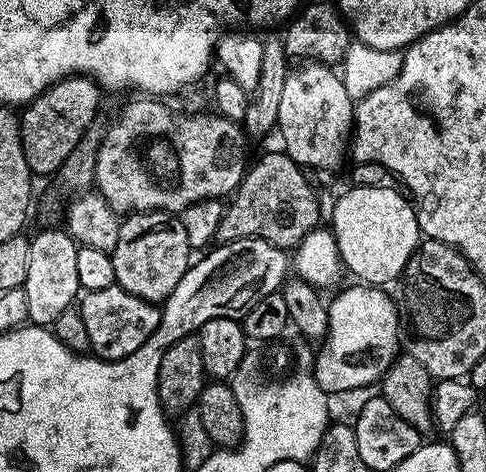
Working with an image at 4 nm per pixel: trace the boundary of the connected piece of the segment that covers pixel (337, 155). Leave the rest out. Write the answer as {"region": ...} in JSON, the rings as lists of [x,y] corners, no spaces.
{"region":[[[303,62],[284,81],[276,128],[277,134],[282,134],[281,146],[303,169],[319,167],[330,171],[340,166],[352,143],[355,106],[350,91],[344,89],[341,74],[333,66]]]}

